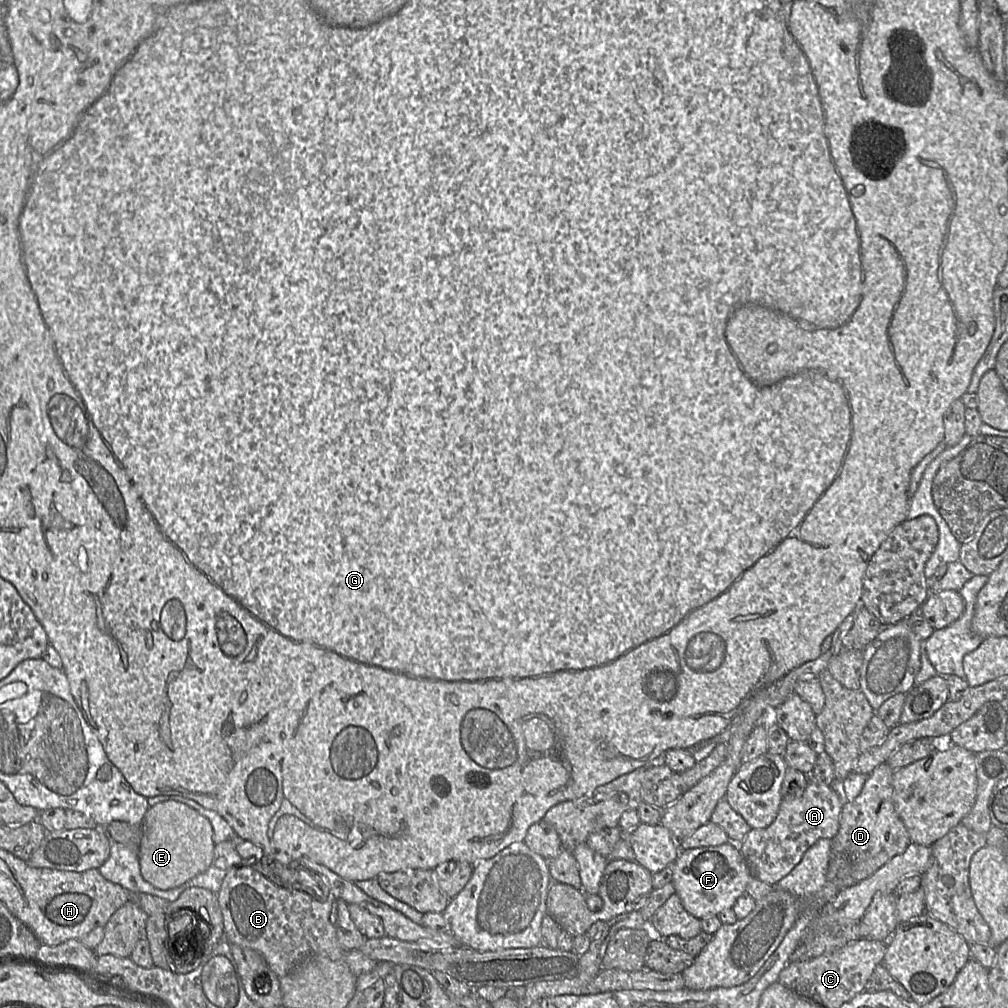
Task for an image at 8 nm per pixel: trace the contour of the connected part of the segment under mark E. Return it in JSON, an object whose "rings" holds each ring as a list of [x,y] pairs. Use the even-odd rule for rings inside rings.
{"rings":[[[165,800],[150,806],[142,822],[142,840],[138,850],[142,877],[160,890],[177,888],[205,872],[212,863],[215,843],[210,821],[190,806],[175,800]]]}

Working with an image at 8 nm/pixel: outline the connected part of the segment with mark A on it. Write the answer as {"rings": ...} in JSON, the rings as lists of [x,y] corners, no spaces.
{"rings":[[[809,779],[800,797],[782,800],[775,820],[766,828],[751,829],[739,849],[750,877],[775,886],[802,860],[805,852],[820,839],[834,839],[844,803],[837,792],[824,782]]]}

